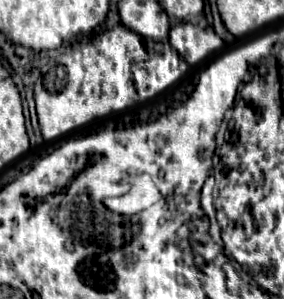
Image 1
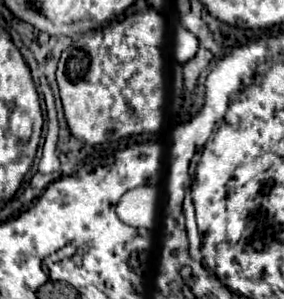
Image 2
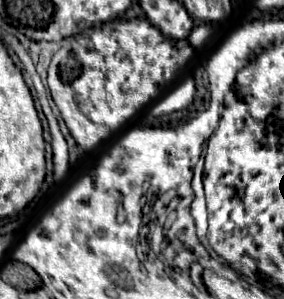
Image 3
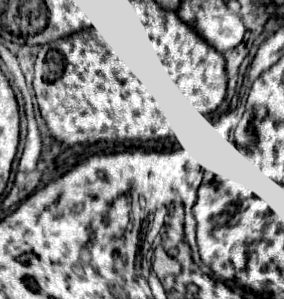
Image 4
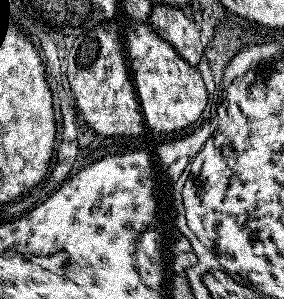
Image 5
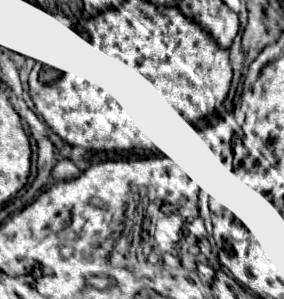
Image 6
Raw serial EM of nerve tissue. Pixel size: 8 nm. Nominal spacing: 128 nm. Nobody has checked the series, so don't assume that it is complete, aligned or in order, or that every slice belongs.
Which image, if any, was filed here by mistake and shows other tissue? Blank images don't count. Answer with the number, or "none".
none

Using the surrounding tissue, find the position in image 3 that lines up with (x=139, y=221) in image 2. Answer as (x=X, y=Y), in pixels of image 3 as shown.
(x=96, y=205)

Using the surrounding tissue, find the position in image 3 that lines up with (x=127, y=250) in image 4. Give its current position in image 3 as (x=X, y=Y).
(x=125, y=229)

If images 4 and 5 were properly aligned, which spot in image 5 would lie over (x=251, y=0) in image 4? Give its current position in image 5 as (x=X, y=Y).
(x=213, y=17)

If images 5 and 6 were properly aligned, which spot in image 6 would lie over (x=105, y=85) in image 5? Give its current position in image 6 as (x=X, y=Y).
(x=70, y=103)

